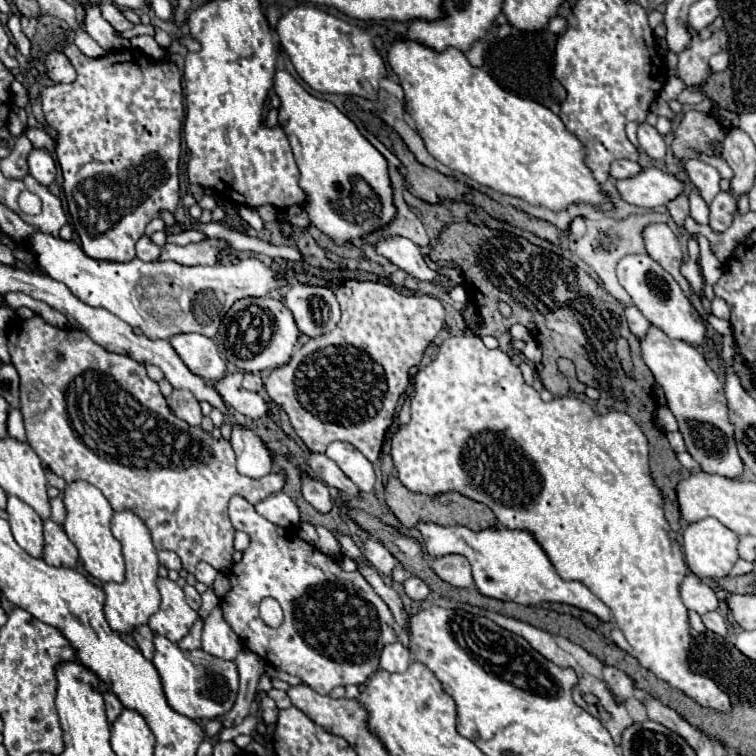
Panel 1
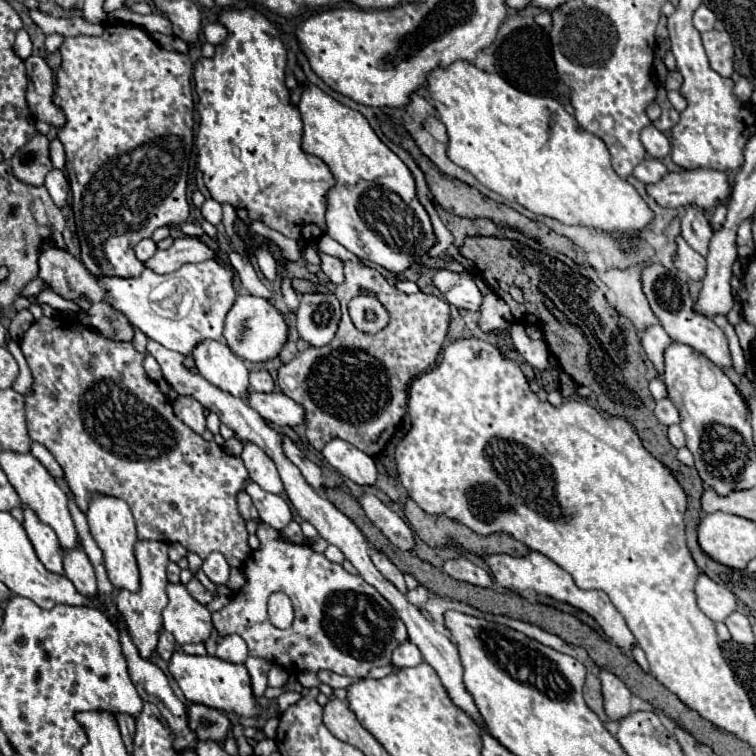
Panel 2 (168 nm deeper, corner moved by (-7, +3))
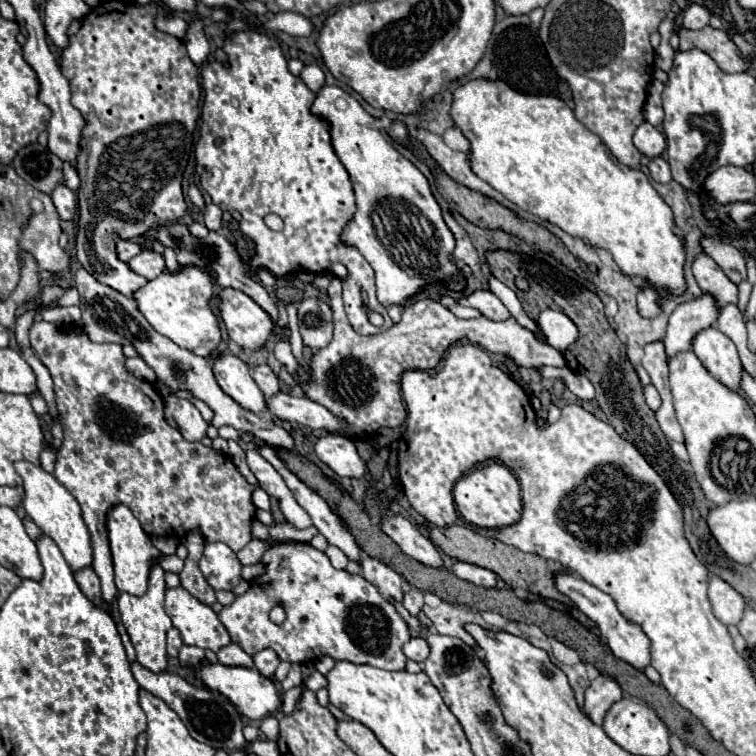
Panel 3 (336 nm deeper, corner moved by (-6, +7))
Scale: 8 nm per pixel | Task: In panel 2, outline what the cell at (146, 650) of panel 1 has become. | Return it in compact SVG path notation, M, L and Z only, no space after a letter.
M163 629L163 631L161 631L161 637L159 637L159 645L157 645L157 653L161 655L161 659L169 661L175 649L177 649L177 643L175 643L173 635L171 635L169 631L165 631L165 629Z

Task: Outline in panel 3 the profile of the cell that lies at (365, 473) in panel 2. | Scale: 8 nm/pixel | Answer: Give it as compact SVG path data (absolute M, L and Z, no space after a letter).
M344 435L320 437L314 445L314 451L318 459L340 477L362 479L366 473L366 465L354 447L354 441Z

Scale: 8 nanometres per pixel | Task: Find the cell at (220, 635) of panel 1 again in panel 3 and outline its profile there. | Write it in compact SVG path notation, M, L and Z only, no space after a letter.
M228 643L226 647L222 647L218 651L218 661L222 665L238 665L238 667L254 667L252 657L248 653L244 653L244 649L240 649L240 645L236 643Z

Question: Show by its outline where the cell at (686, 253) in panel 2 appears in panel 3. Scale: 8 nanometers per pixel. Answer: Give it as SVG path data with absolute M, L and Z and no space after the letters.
M700 253L694 259L692 273L694 273L696 283L700 285L700 289L710 293L716 299L718 307L724 307L728 303L738 301L736 285L724 275L724 271L716 265L716 261L712 261L712 257L708 257L706 253Z

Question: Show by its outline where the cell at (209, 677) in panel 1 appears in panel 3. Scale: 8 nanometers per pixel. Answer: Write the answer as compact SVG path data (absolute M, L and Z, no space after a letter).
M206 659L200 661L200 665L196 667L196 677L200 679L200 683L210 689L210 691L218 691L220 695L224 695L226 699L230 699L238 711L248 717L248 719L264 719L266 715L274 713L280 707L280 697L278 691L272 683L272 679L262 677L256 669L250 667L228 667L222 663L208 663Z

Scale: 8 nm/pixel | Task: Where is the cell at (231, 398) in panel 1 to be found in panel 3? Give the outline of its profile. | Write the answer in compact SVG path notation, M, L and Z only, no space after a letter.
M276 393L268 399L268 411L280 421L292 421L306 425L310 429L328 429L340 431L344 423L336 419L328 409L310 401L308 397L292 397L288 393Z

